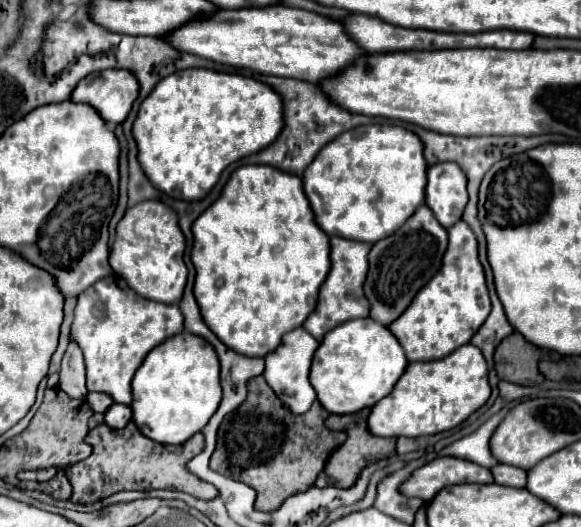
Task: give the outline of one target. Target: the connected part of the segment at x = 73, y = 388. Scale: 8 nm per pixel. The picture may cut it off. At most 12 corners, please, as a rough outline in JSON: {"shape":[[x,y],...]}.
{"shape":[[75,342],[63,356],[59,388],[87,396],[83,354]]}

